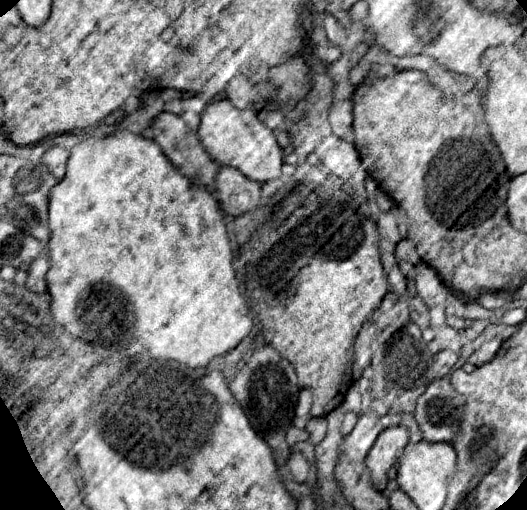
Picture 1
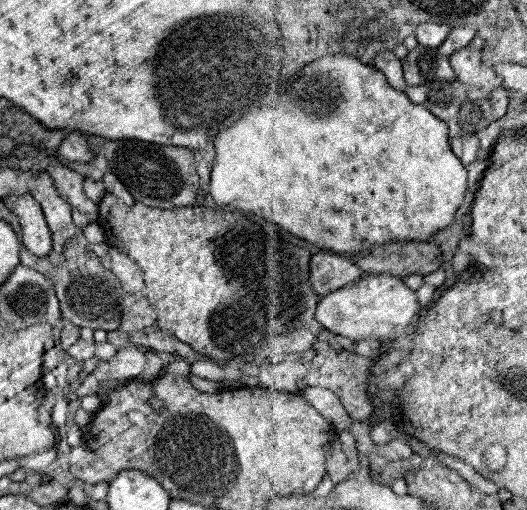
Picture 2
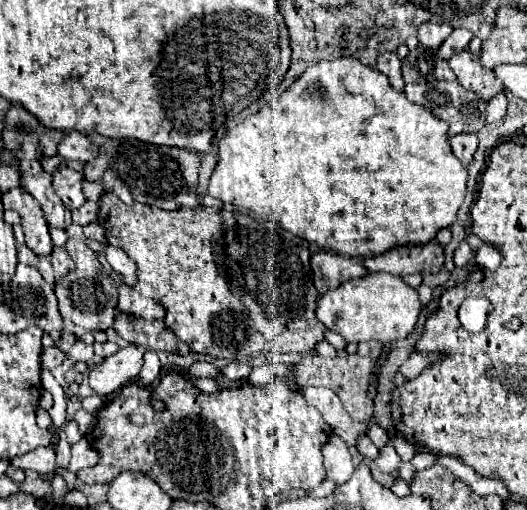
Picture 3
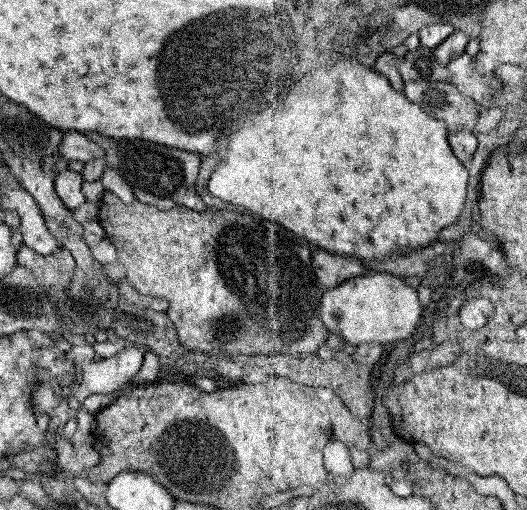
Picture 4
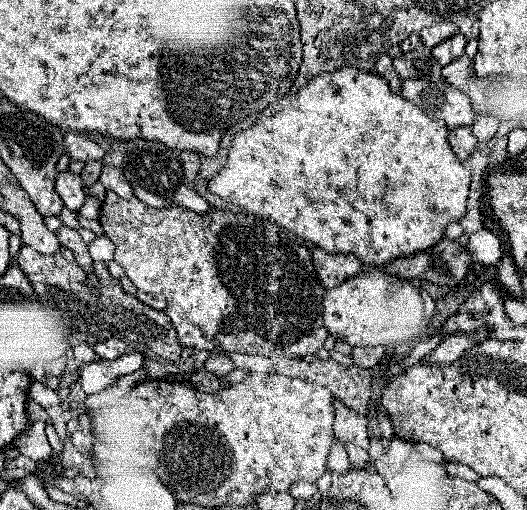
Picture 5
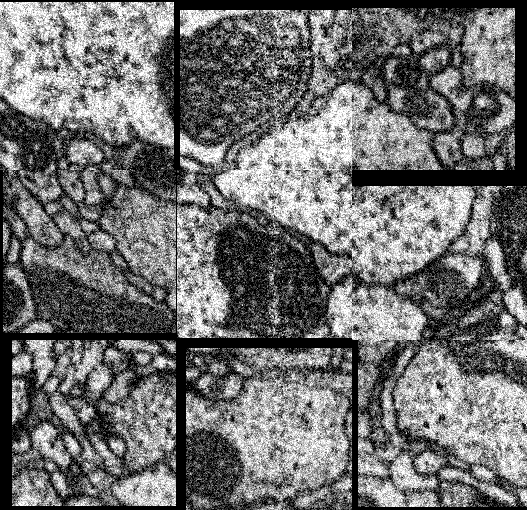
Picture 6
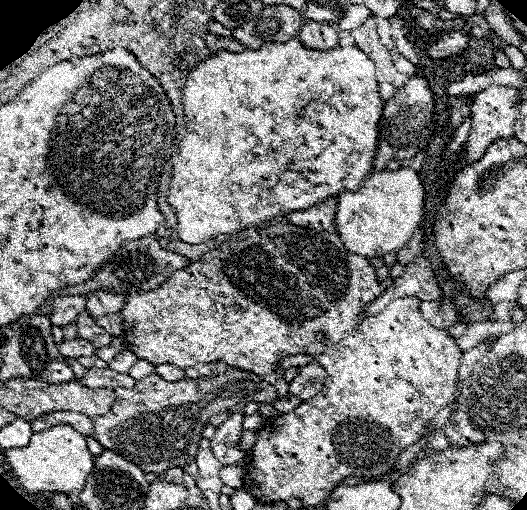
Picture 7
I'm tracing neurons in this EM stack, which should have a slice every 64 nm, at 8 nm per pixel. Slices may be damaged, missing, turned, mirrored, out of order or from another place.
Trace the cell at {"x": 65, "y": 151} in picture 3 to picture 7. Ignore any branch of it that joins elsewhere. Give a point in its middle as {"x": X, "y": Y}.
{"x": 66, "y": 309}

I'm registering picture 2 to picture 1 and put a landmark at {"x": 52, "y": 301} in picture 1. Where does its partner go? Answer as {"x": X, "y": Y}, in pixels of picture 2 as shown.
{"x": 359, "y": 61}

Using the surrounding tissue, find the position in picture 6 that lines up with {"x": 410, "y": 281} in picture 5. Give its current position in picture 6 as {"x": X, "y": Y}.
{"x": 409, "y": 297}

